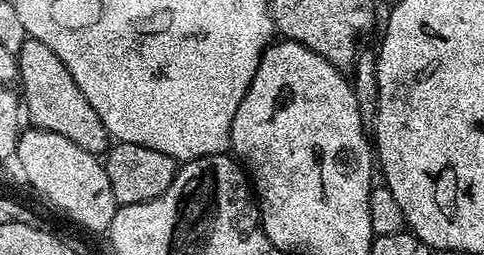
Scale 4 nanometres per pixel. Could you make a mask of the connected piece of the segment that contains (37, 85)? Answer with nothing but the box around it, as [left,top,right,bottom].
[16,37,112,155]

